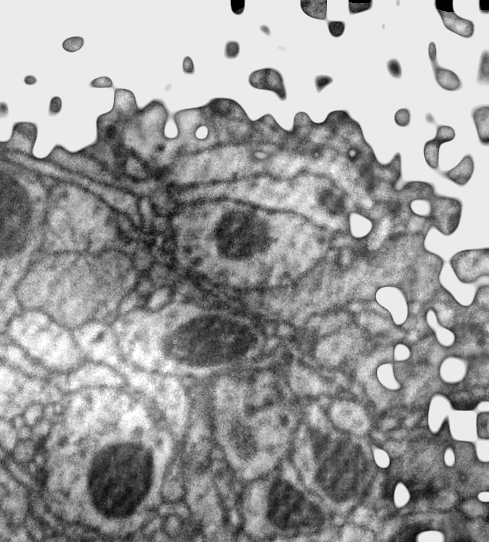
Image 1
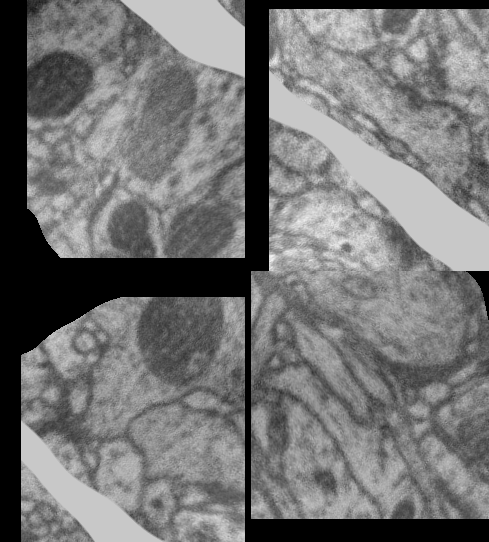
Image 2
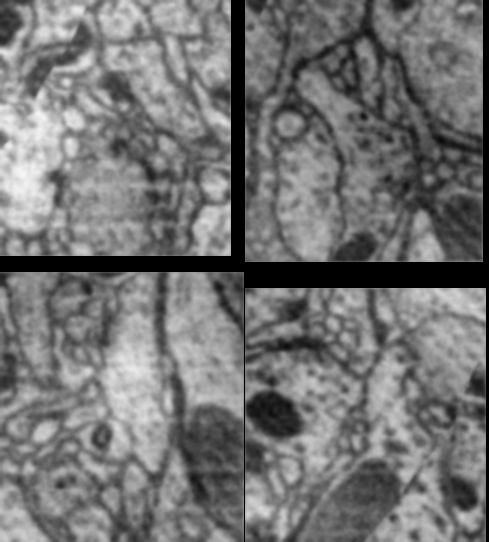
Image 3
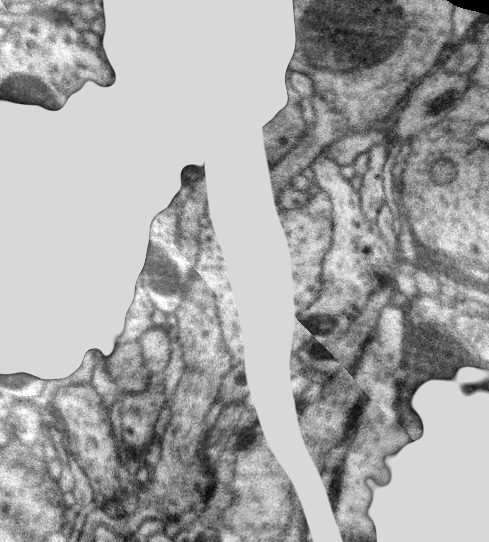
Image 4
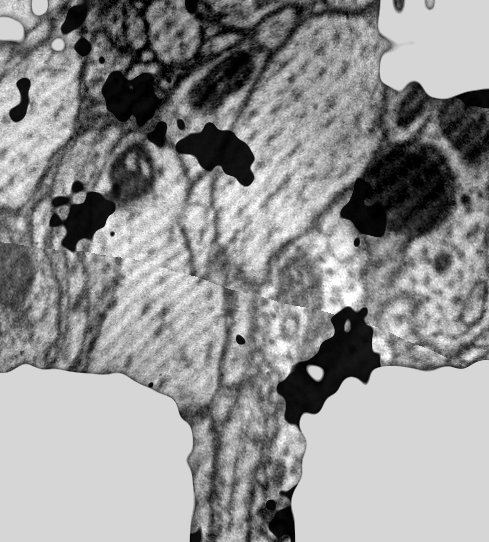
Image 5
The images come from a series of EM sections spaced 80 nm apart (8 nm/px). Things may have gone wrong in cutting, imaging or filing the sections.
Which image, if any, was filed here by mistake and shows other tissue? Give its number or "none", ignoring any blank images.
5

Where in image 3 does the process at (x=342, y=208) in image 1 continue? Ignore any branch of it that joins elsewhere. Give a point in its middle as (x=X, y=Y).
(x=381, y=177)

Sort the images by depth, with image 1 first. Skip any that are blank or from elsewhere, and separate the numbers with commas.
1, 2, 4, 3

